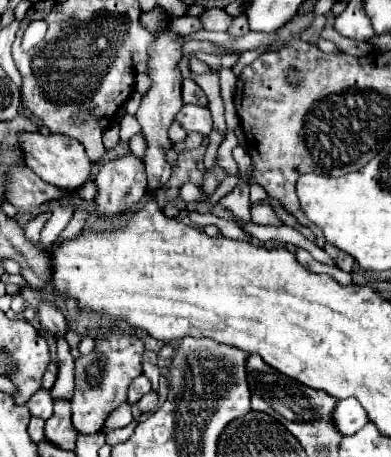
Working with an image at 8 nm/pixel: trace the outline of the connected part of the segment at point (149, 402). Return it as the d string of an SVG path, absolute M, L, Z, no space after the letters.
M149 391L149 393L145 393L143 397L141 397L141 401L139 401L139 409L143 411L143 413L149 413L149 411L155 411L157 409L157 393L155 391Z

